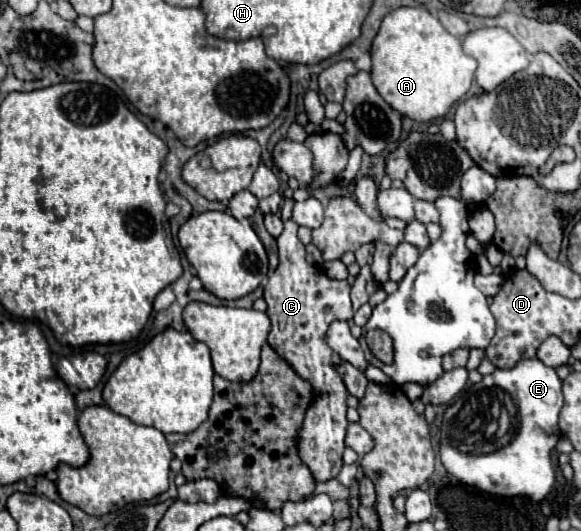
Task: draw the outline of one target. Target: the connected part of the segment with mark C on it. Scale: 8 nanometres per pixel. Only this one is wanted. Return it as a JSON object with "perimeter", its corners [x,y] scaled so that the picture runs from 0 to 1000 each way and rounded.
{"perimeter":[[[491,416],[491,431],[477,450],[480,461],[480,503],[473,518],[463,522],[456,537],[460,593],[466,601],[463,650],[522,710],[528,714],[546,748],[528,770],[522,808],[515,815],[515,861],[535,883],[542,906],[563,906],[583,891],[590,879],[590,846],[594,846],[594,812],[597,812],[597,733],[590,714],[583,714],[587,672],[577,669],[559,646],[559,623],[570,605],[608,601],[601,533],[577,529],[559,518],[546,518],[542,503],[525,492],[525,465],[511,450],[515,424],[508,416]]]}

